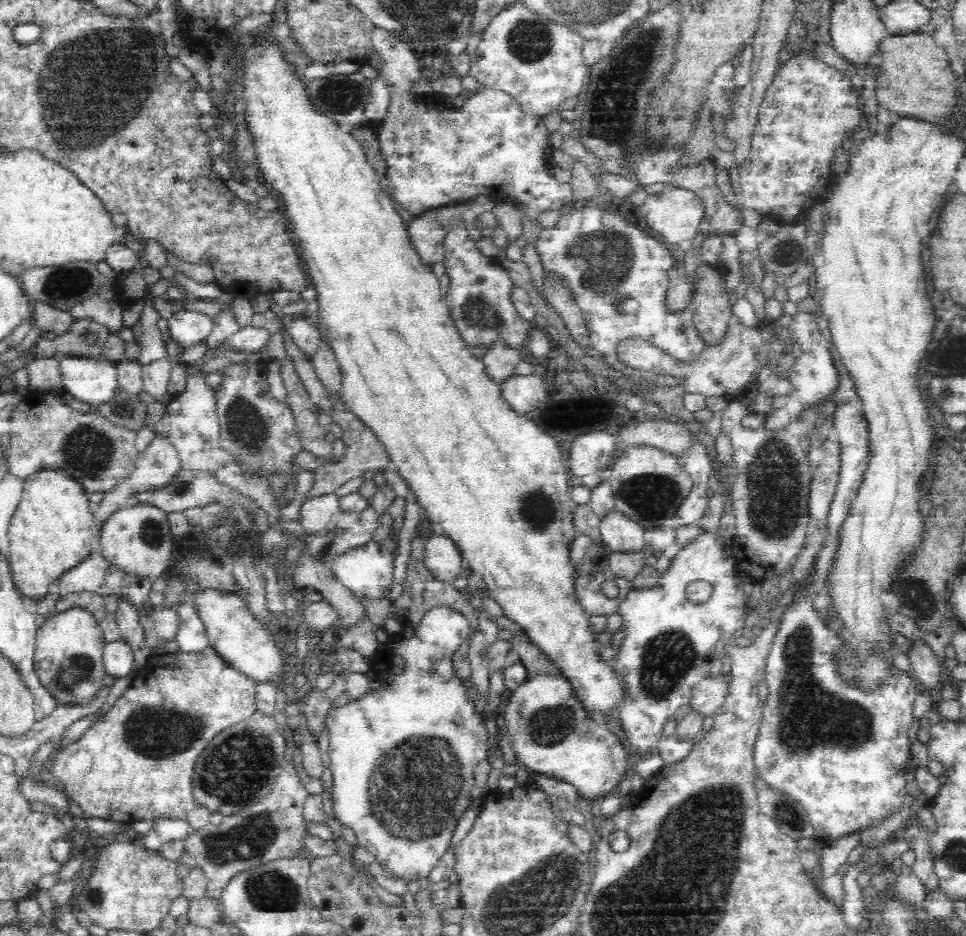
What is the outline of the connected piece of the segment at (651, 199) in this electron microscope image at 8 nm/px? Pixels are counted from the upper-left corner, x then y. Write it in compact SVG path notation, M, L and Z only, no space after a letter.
M667 185L658 193L648 195L645 202L640 205L640 210L642 212L638 213L646 226L649 226L656 238L668 244L680 244L684 240L693 241L700 235L700 224L706 222L702 199L692 191L672 185Z

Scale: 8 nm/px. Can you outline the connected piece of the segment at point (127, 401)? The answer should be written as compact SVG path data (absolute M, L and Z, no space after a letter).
M118 388L114 398L108 404L100 404L93 408L100 410L100 414L113 425L138 432L145 426L148 404L142 402L138 395L124 392Z

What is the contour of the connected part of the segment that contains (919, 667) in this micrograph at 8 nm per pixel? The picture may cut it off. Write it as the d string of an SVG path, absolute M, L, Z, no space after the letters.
M916 640L912 643L907 654L911 672L923 690L936 696L942 687L942 665L936 660L936 655L924 640Z

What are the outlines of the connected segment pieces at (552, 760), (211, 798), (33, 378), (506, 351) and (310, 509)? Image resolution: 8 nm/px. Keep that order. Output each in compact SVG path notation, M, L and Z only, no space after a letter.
M516 631L510 642L526 666L527 676L514 692L508 692L512 696L506 698L502 706L504 730L516 758L538 774L572 785L584 803L599 802L619 786L624 770L631 768L632 760L623 740L611 733L606 724L598 724L586 714L560 669L553 666L521 631Z
M254 713L221 730L196 759L191 778L195 806L228 817L260 802L282 770L285 748L286 741L274 717L263 713Z
M60 357L34 358L25 368L30 391L49 393L50 390L63 388Z
M496 339L492 341L492 344L489 344L482 359L487 374L492 377L492 380L500 384L514 375L514 370L522 358L521 351L508 345L504 339Z
M334 493L310 498L301 506L298 521L308 533L316 534L326 528L333 514L340 509L339 502L340 499Z

